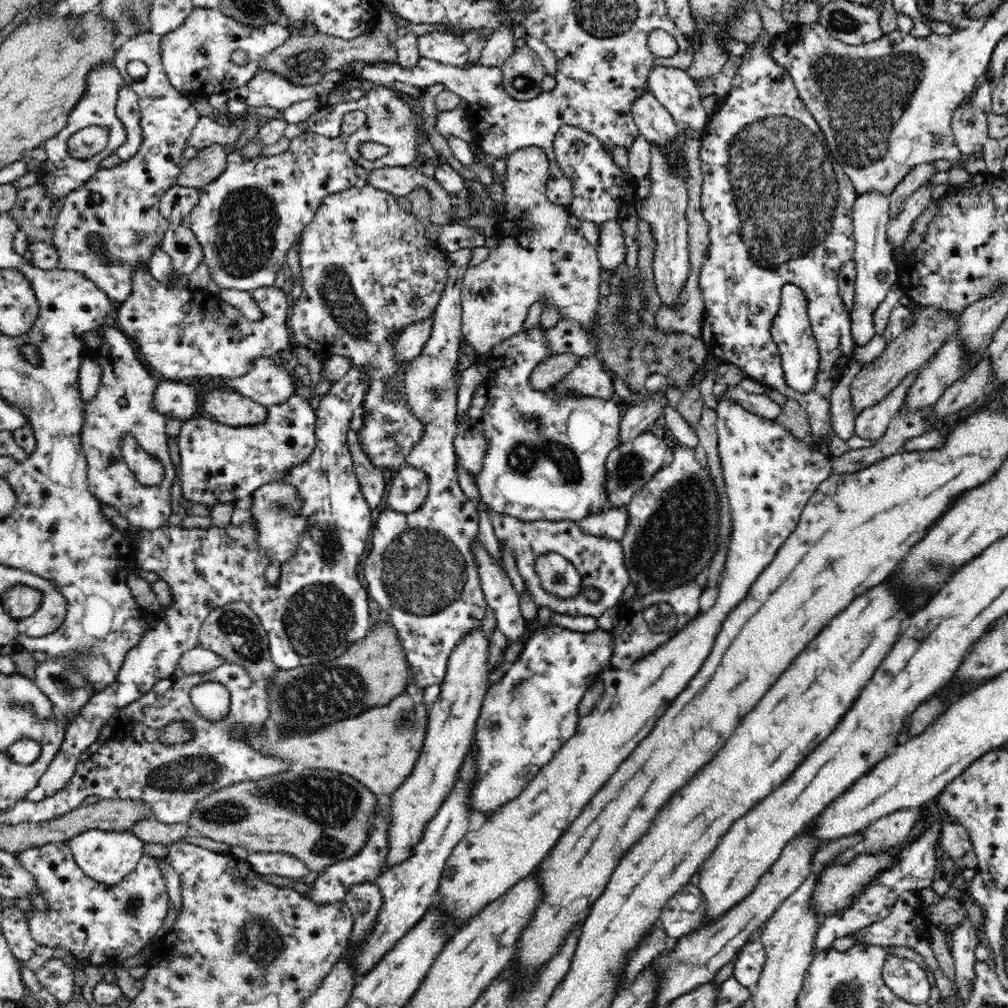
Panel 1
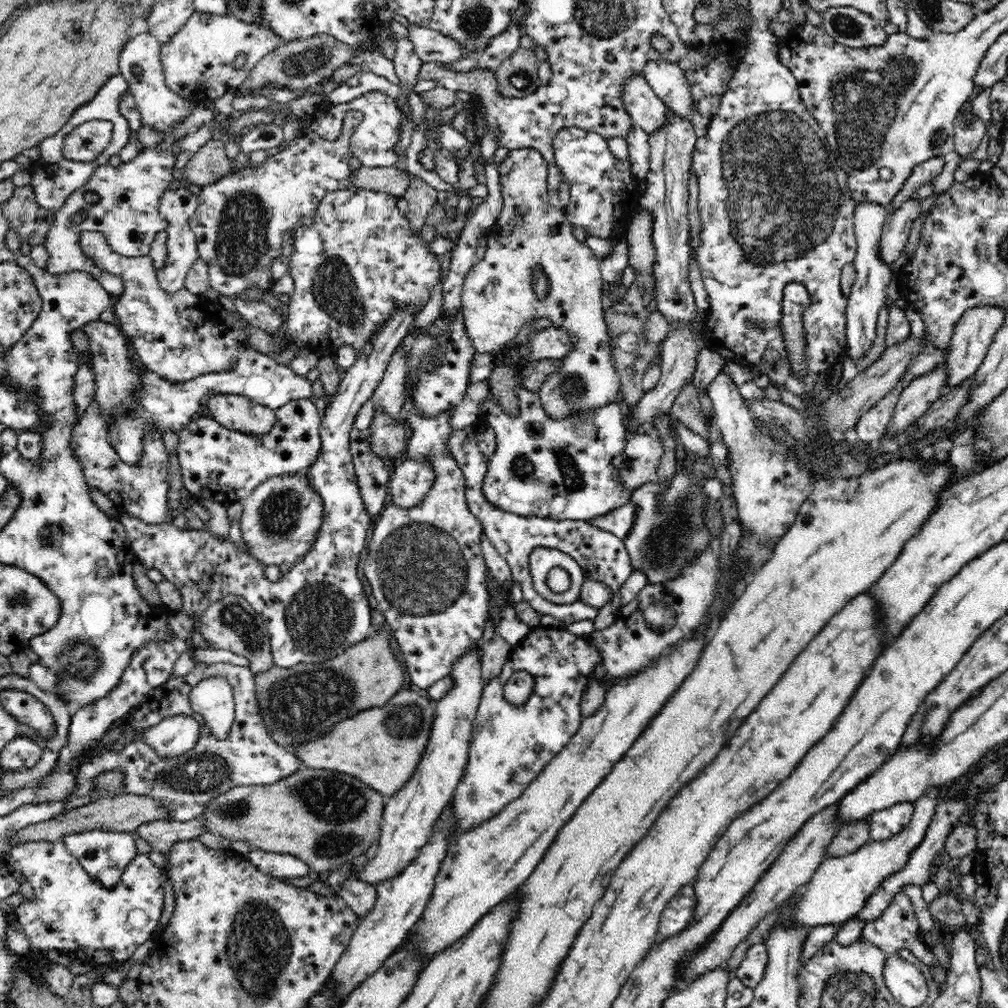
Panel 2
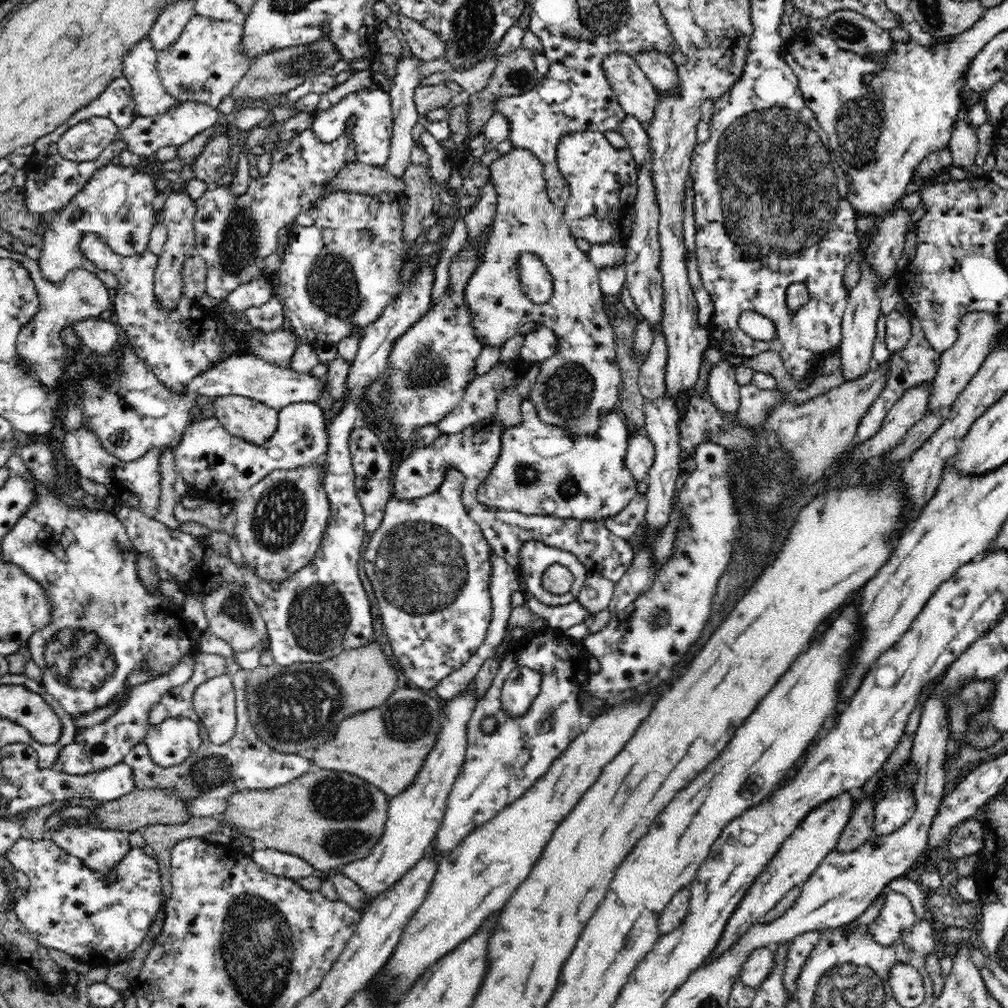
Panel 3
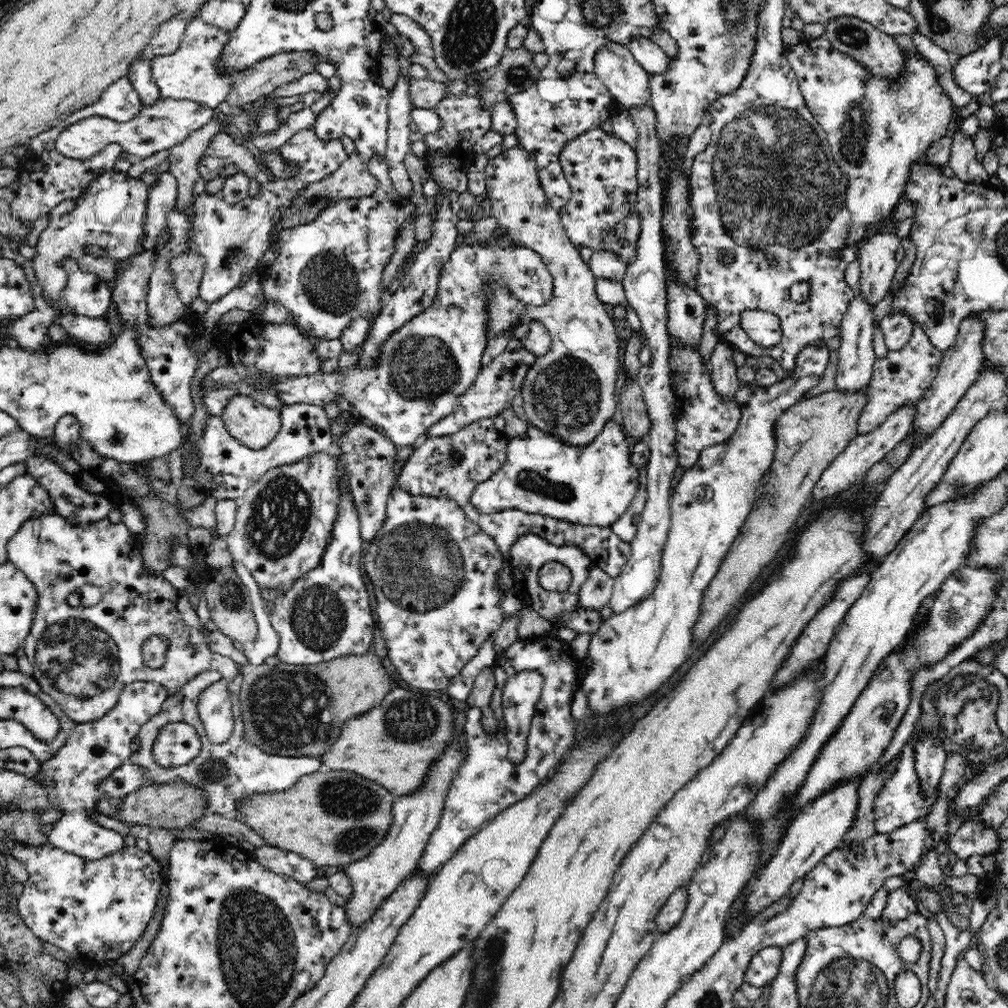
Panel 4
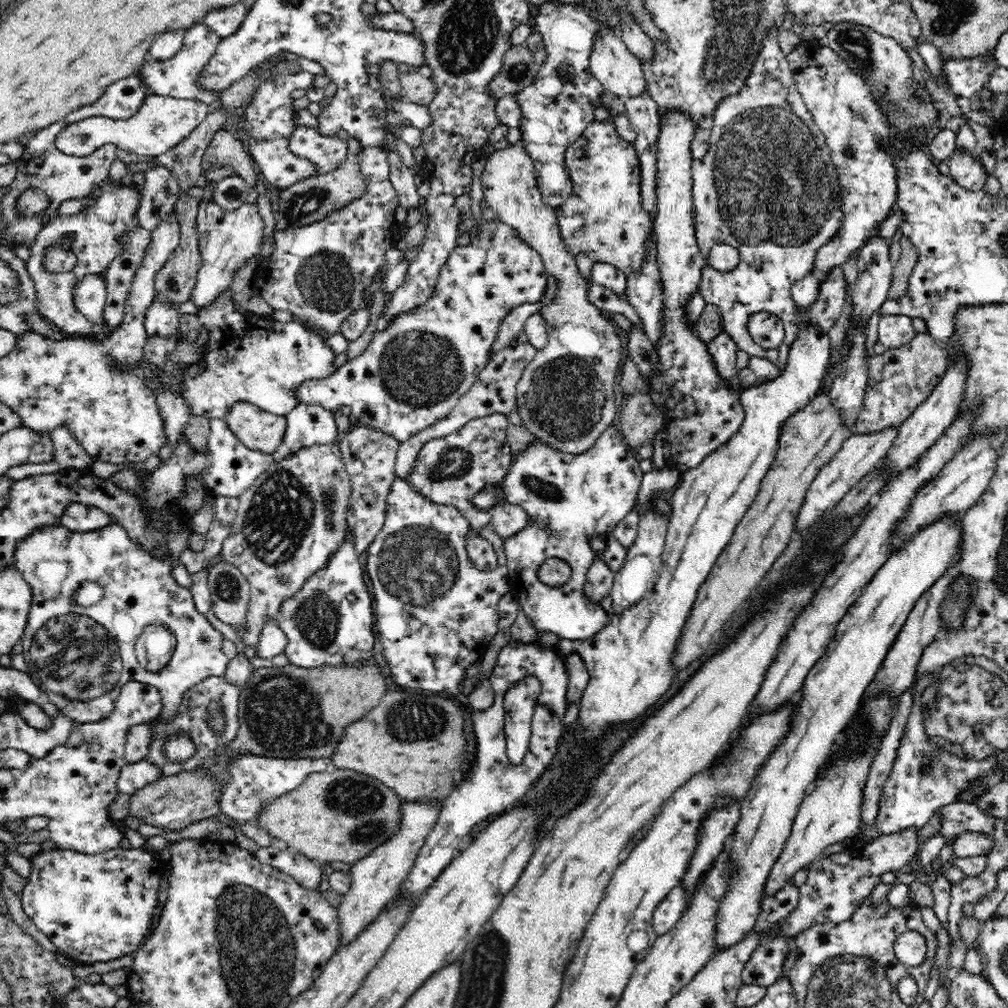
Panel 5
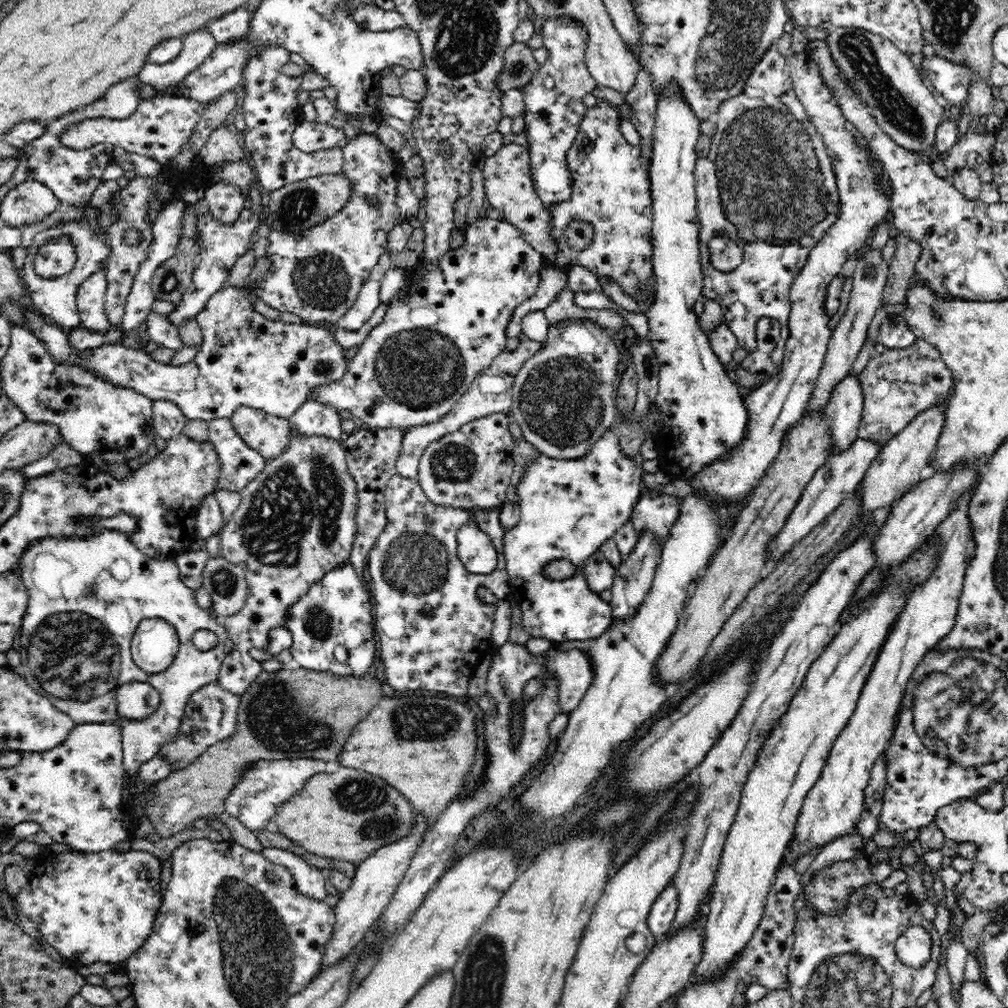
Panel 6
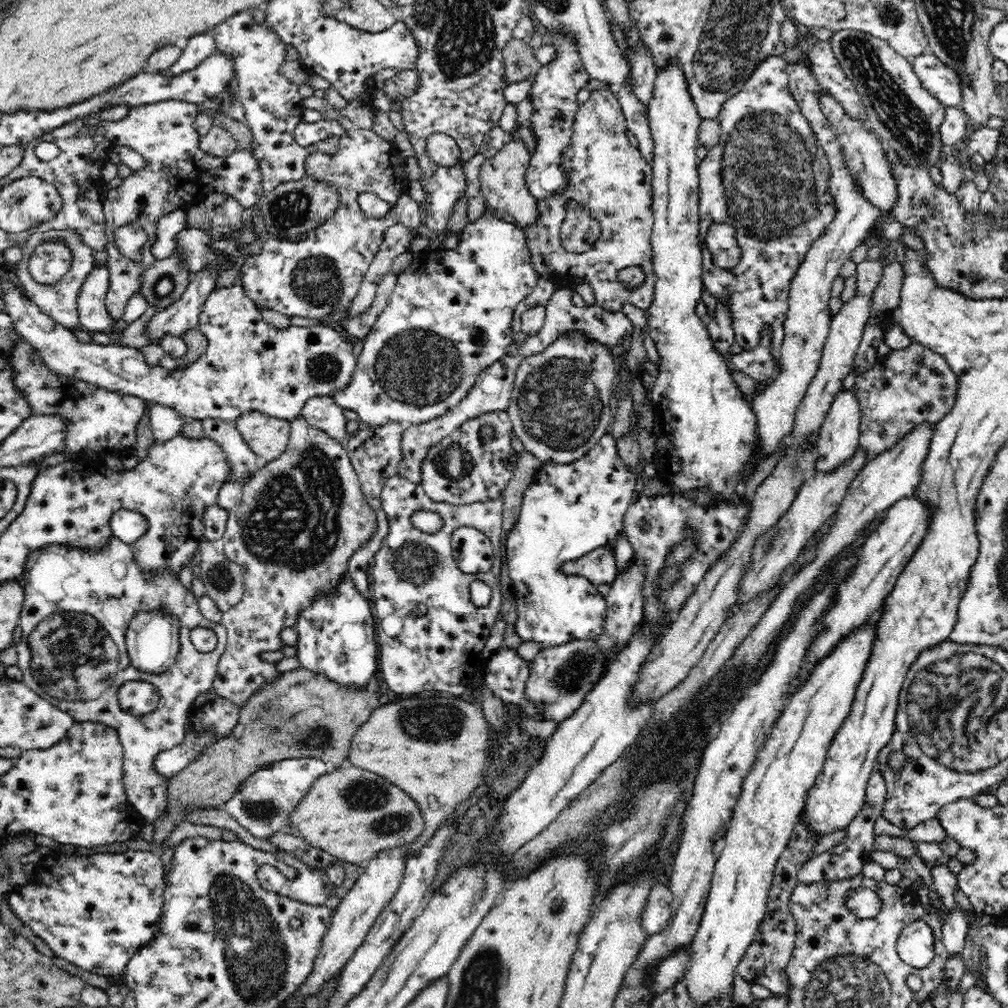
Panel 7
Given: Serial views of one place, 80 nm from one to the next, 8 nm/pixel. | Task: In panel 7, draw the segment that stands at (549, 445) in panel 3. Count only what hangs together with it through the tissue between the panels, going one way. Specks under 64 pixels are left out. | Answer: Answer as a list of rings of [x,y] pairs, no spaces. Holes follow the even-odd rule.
[[[606,433],[602,438],[595,444],[594,448],[591,448],[581,459],[575,460],[568,464],[558,463],[541,463],[540,468],[537,470],[536,476],[533,477],[529,487],[524,491],[523,504],[518,520],[515,522],[514,528],[508,532],[505,540],[505,561],[507,562],[509,577],[513,580],[513,592],[516,599],[516,633],[522,638],[522,642],[534,642],[540,647],[540,650],[547,649],[553,646],[560,646],[566,644],[572,640],[584,640],[585,637],[596,637],[601,633],[601,624],[603,623],[605,600],[601,594],[598,593],[596,586],[587,580],[587,577],[575,576],[572,573],[562,571],[562,566],[568,561],[582,558],[584,554],[598,548],[598,546],[611,545],[616,538],[616,535],[620,534],[623,530],[624,516],[628,508],[636,500],[639,495],[641,473],[634,473],[630,471],[617,451],[617,440],[614,439],[611,433]]]

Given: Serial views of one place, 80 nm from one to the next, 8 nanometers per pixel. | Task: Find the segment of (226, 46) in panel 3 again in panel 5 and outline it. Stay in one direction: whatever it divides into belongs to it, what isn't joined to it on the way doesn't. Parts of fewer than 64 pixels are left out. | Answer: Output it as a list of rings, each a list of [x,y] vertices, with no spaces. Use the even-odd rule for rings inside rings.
[[[203,22],[188,28],[184,34],[182,46],[172,58],[145,61],[139,70],[141,79],[144,79],[144,83],[151,88],[153,94],[172,96],[172,98],[186,98],[186,100],[201,100],[204,104],[212,104],[214,100],[219,100],[220,92],[209,92],[209,90],[197,88],[196,78],[201,69],[208,64],[213,53],[216,52],[216,46],[222,38],[210,31]]]

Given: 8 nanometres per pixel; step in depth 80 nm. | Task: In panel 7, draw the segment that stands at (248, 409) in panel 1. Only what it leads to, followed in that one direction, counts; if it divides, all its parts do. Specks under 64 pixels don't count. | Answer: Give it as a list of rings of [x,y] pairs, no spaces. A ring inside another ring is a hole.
[[[252,411],[240,416],[235,425],[254,456],[262,456],[267,461],[273,461],[287,449],[291,431],[289,420]]]

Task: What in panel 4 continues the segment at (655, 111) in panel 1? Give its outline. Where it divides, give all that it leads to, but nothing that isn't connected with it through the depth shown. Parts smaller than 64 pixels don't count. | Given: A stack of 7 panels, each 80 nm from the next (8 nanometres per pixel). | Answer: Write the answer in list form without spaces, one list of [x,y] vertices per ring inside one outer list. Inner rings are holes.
[[[610,40],[594,56],[594,71],[616,102],[640,108],[651,102],[649,73],[638,64],[630,49]]]

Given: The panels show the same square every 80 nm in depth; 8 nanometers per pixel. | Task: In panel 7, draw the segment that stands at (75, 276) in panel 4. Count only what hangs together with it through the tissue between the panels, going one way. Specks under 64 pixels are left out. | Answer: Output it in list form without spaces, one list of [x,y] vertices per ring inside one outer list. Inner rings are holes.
[[[98,266],[86,276],[77,302],[81,328],[91,333],[109,332],[114,329],[115,320],[109,315],[105,298],[109,288],[109,271],[106,266]]]

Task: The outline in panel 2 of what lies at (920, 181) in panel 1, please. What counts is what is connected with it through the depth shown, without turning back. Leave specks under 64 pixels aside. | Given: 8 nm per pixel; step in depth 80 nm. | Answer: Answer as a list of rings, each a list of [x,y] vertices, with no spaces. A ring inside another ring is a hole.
[[[934,156],[926,162],[917,164],[906,179],[901,191],[895,194],[895,198],[889,206],[891,212],[895,211],[903,202],[906,202],[914,190],[918,190],[923,184],[931,183],[935,176],[942,172],[944,166],[944,156]]]

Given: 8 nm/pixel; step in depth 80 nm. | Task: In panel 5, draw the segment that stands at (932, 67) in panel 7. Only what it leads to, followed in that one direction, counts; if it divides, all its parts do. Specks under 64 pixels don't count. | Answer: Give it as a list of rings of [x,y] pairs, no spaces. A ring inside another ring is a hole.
[[[990,55],[947,59],[943,66],[943,74],[947,78],[951,94],[970,98],[986,86],[997,67],[997,60]]]

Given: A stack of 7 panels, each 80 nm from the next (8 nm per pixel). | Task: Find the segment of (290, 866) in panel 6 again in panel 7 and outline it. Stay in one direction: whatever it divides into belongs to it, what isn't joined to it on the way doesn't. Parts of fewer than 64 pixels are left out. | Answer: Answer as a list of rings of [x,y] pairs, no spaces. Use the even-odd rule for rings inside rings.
[[[285,851],[276,852],[275,856],[278,860],[286,861],[292,868],[298,868],[300,874],[298,882],[294,882],[290,886],[280,886],[278,890],[298,902],[314,906],[324,905],[324,901],[328,897],[326,885],[322,879],[324,871],[309,867],[304,861],[287,854]]]

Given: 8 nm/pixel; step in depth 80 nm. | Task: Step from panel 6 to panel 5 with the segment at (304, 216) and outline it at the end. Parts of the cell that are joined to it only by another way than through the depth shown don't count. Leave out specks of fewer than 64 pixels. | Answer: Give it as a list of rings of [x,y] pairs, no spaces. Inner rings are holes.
[[[349,136],[346,160],[336,170],[322,174],[322,176],[316,174],[278,191],[275,198],[272,199],[276,231],[302,228],[319,223],[320,220],[327,219],[332,211],[339,210],[339,208],[360,197],[365,189],[365,180],[360,174],[359,164],[361,148],[361,143],[356,138]]]

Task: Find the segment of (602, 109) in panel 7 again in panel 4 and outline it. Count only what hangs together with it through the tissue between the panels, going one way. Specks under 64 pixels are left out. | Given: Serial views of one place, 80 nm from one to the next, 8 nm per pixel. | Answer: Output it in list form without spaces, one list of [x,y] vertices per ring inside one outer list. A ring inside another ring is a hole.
[[[592,128],[566,143],[559,161],[571,186],[570,200],[559,210],[559,215],[572,245],[588,247],[593,252],[612,250],[625,264],[632,264],[643,226],[636,206],[639,184],[635,148],[615,133]]]

